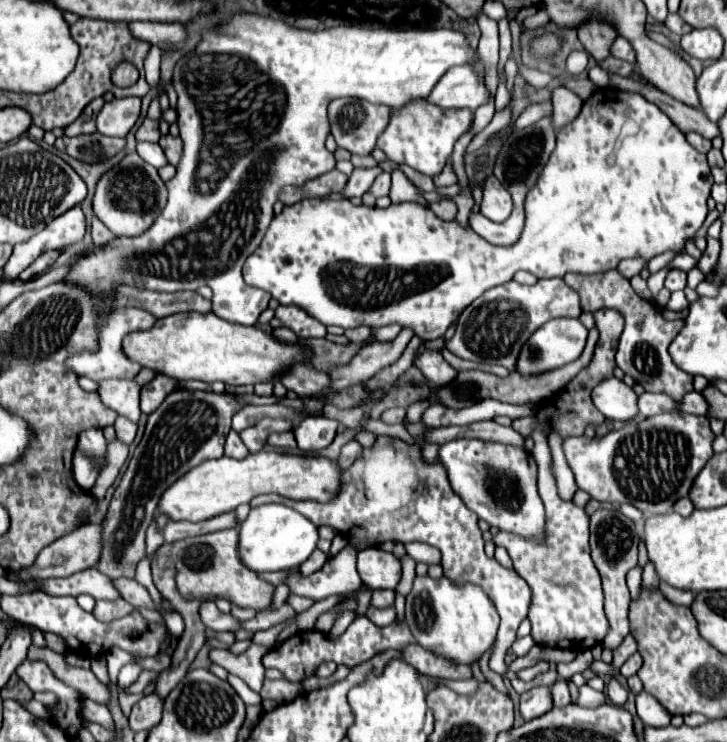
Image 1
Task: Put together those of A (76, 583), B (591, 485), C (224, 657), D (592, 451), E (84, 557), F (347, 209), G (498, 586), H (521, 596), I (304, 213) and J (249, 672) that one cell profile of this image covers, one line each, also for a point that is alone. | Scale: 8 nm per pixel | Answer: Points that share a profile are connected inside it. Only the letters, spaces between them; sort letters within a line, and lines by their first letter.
A
B D
C J
E
F I
G H

